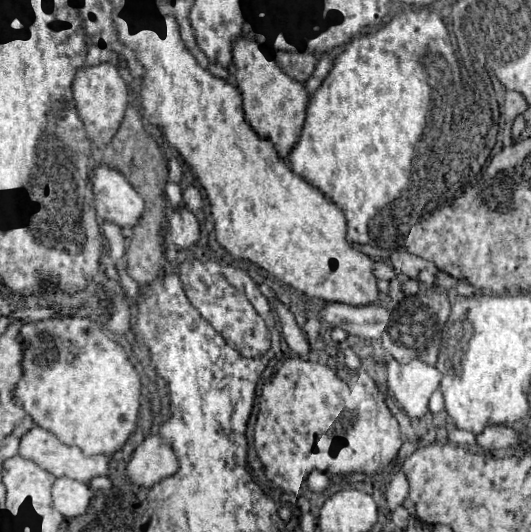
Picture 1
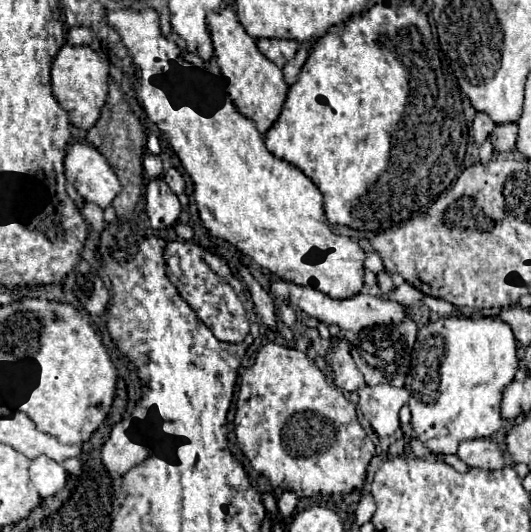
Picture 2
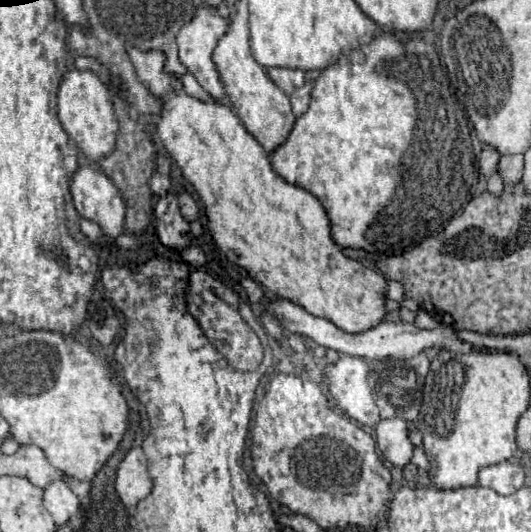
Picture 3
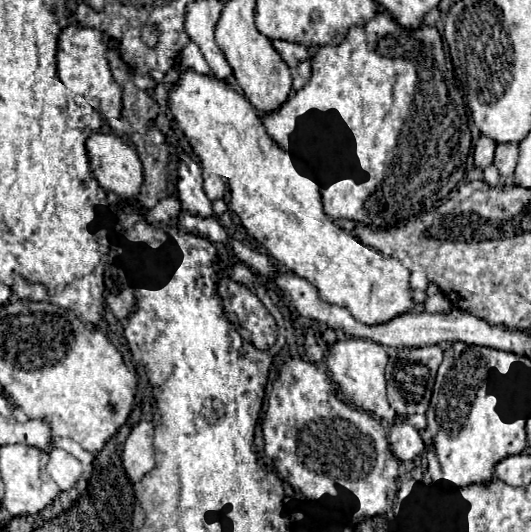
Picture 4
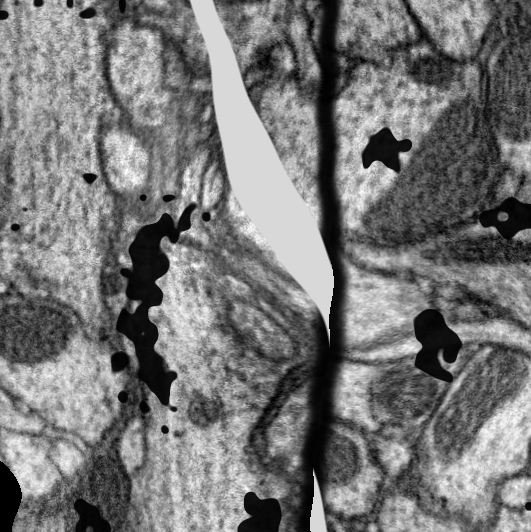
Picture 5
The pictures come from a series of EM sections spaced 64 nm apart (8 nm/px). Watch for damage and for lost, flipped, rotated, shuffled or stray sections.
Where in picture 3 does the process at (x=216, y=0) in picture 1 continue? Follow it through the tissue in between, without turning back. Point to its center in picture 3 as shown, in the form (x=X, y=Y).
(x=200, y=36)

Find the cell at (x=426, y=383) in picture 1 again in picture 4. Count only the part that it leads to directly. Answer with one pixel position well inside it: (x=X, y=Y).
(x=406, y=441)

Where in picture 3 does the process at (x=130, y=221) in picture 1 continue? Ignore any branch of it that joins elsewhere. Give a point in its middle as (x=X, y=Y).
(x=96, y=199)

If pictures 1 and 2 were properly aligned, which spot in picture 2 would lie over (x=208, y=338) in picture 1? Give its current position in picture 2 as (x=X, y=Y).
(x=187, y=324)

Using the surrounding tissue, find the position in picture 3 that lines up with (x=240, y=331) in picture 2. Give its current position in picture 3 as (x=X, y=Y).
(x=253, y=361)

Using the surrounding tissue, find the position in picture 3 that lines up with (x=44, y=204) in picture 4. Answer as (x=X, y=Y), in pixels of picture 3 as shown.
(x=23, y=233)

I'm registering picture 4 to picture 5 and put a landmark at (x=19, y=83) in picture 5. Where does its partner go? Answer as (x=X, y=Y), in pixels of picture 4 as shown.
(x=1, y=90)

